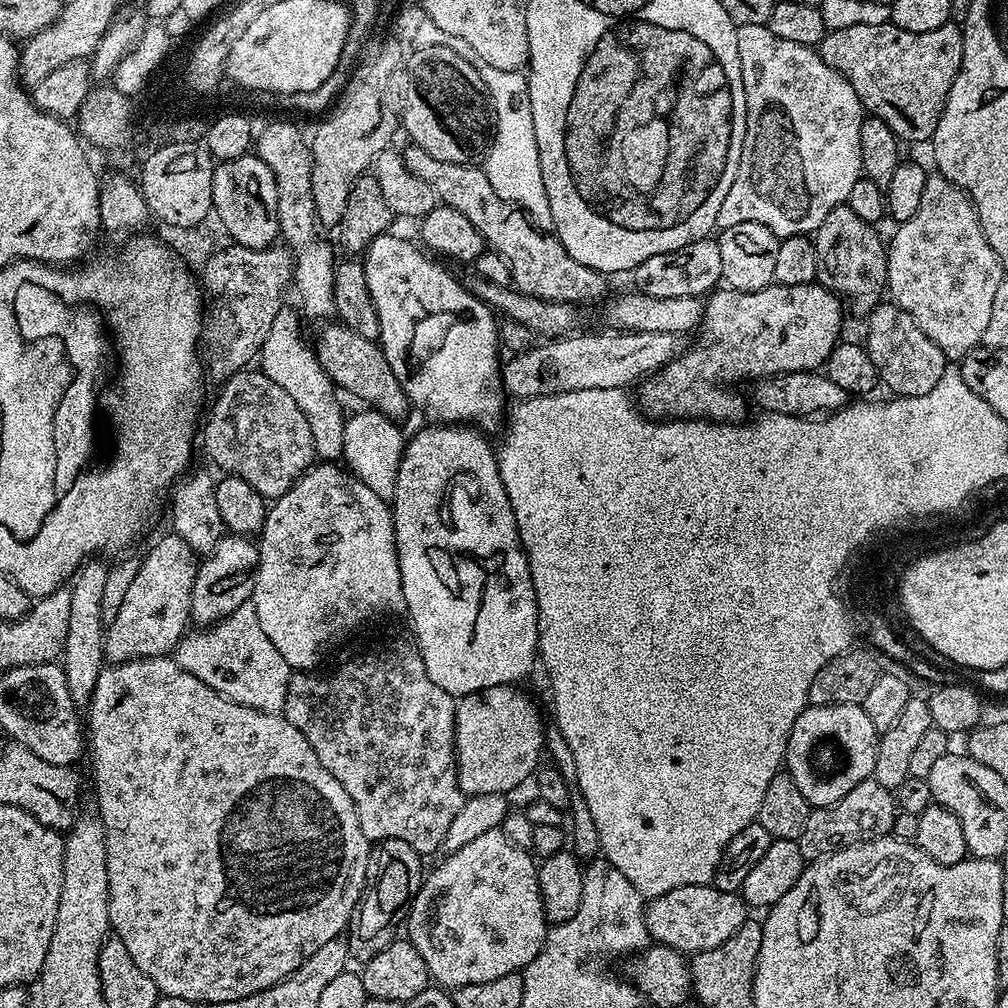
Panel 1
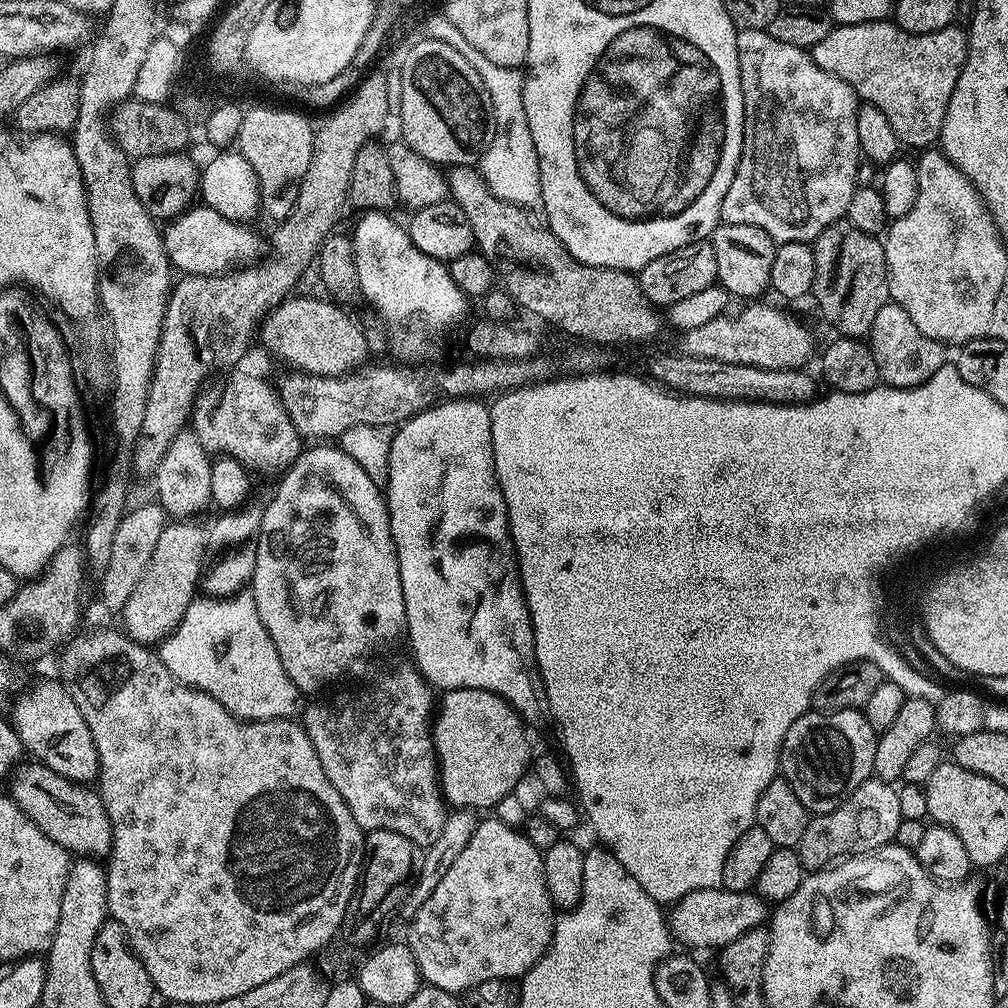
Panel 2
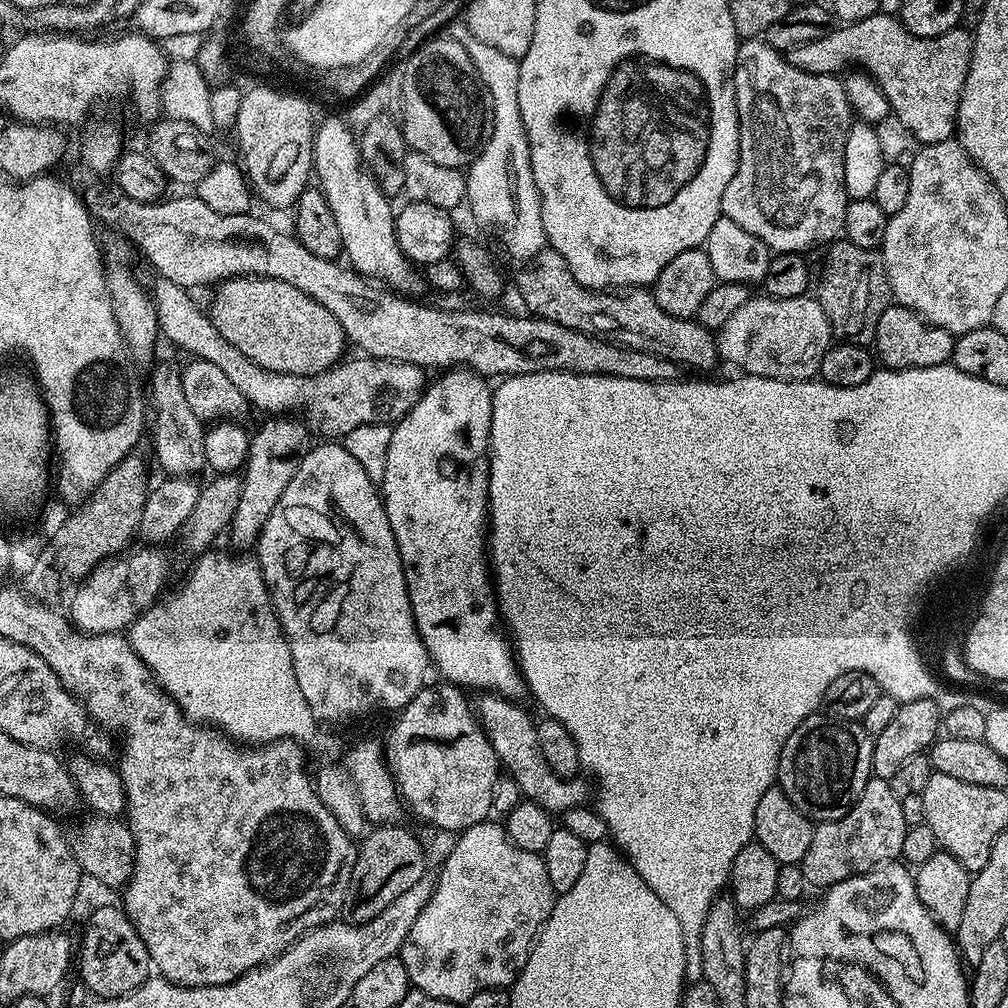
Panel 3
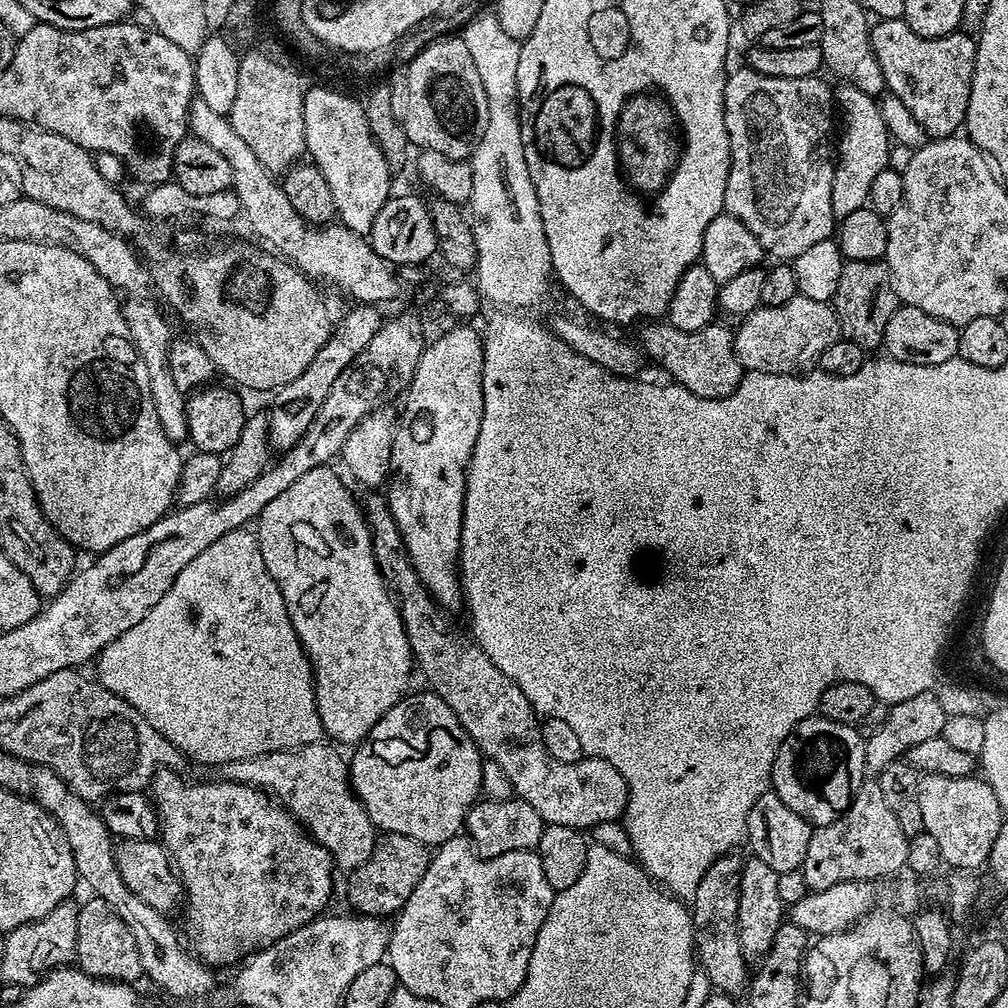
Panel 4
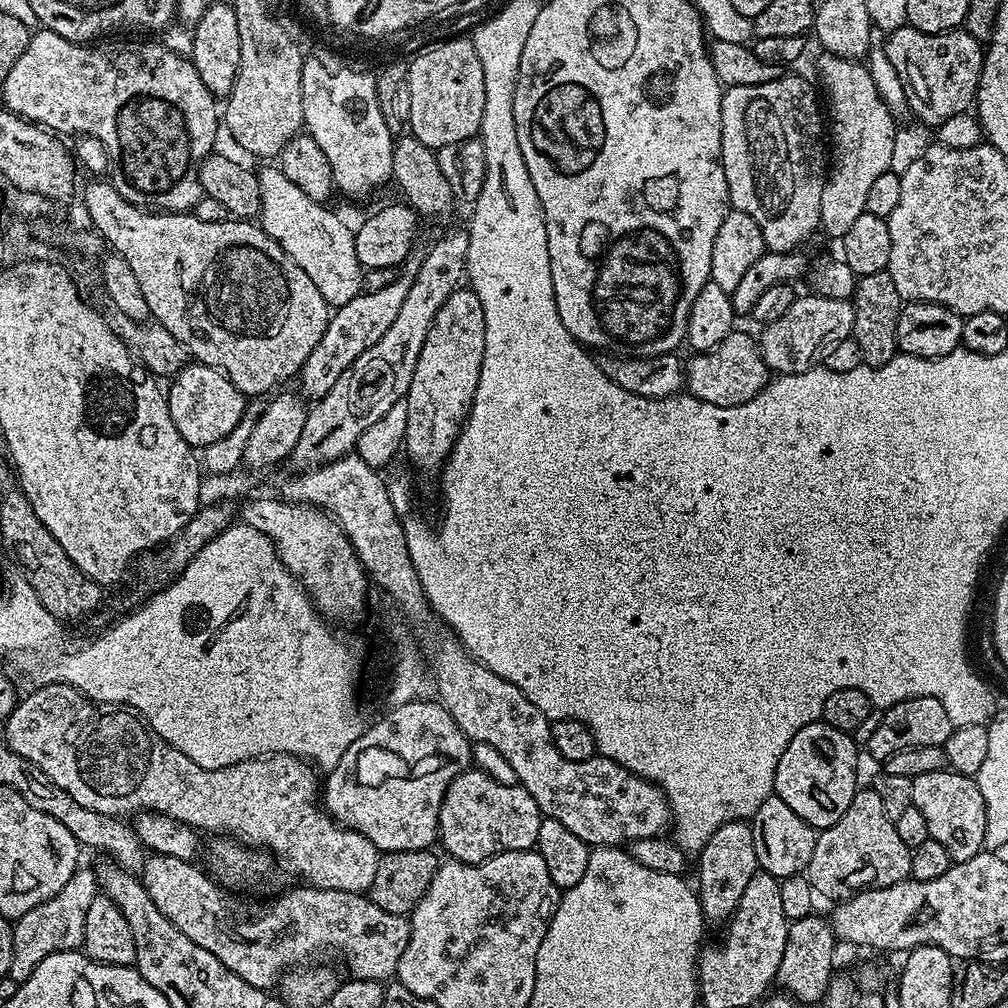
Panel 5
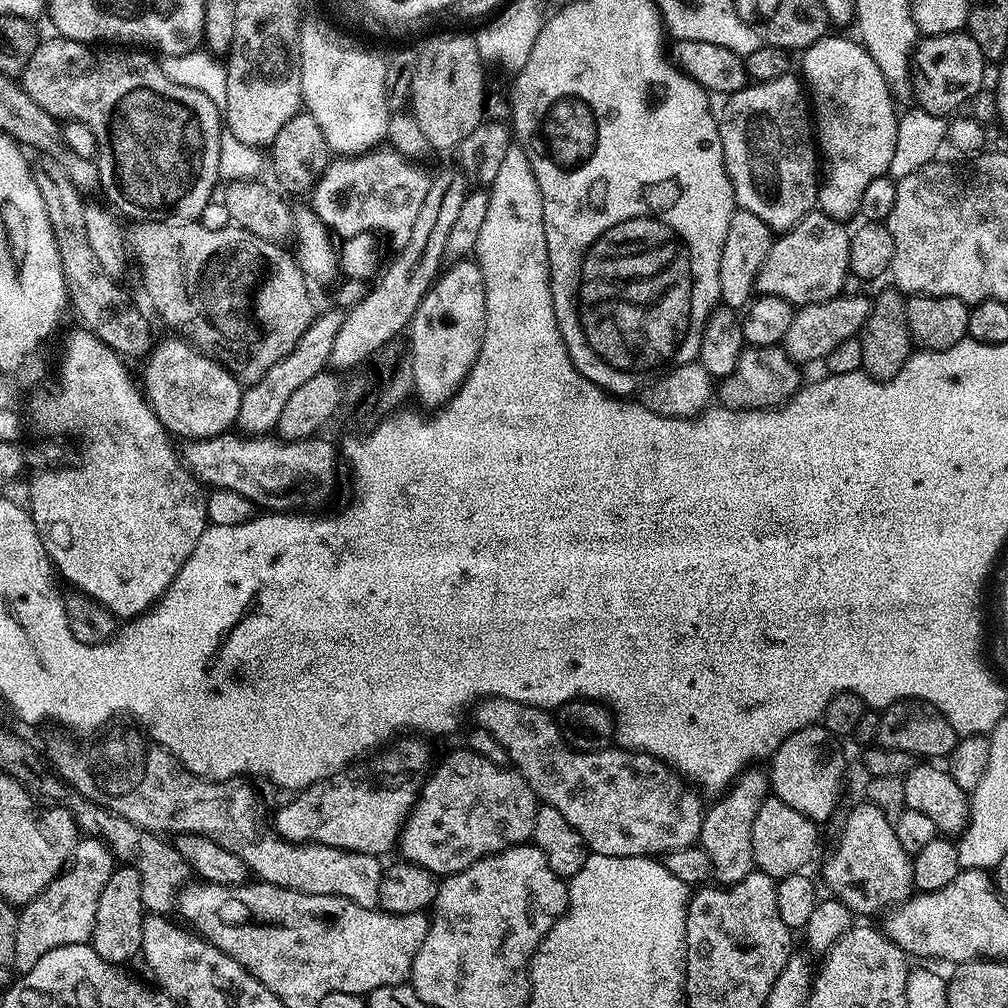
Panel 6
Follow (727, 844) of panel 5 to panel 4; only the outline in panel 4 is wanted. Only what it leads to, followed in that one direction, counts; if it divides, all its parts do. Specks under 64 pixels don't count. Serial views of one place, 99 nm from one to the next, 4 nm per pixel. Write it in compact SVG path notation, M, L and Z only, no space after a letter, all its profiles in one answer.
M736 854L718 858L710 866L710 870L706 870L690 901L692 933L696 943L694 956L698 961L698 968L706 972L715 991L724 992L733 998L739 997L739 992L741 995L750 983L750 960L742 950L738 922L743 869L744 860L736 857Z

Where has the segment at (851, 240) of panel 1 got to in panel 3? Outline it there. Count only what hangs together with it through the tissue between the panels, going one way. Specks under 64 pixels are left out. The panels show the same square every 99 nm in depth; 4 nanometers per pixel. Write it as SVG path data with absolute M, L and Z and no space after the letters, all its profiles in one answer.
M846 238L837 239L835 242L827 245L826 251L828 253L824 256L824 269L818 272L818 284L820 280L820 293L818 293L818 299L822 310L826 310L826 318L830 322L832 327L832 335L837 341L845 344L863 344L865 346L871 345L876 338L876 331L878 330L878 318L882 318L882 310L886 310L890 307L890 301L892 300L892 287L888 285L888 276L884 272L884 258L879 251L863 248L862 246L854 246L854 242L850 242Z

